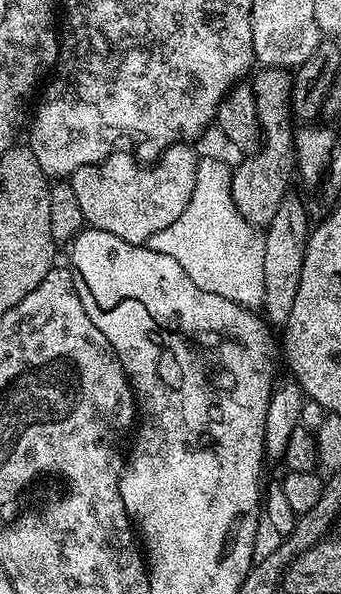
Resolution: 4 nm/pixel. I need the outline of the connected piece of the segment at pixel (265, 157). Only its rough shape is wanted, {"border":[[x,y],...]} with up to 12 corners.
{"border":[[284,67],[252,79],[262,138],[230,176],[255,229],[272,221],[296,171],[294,80]]}

